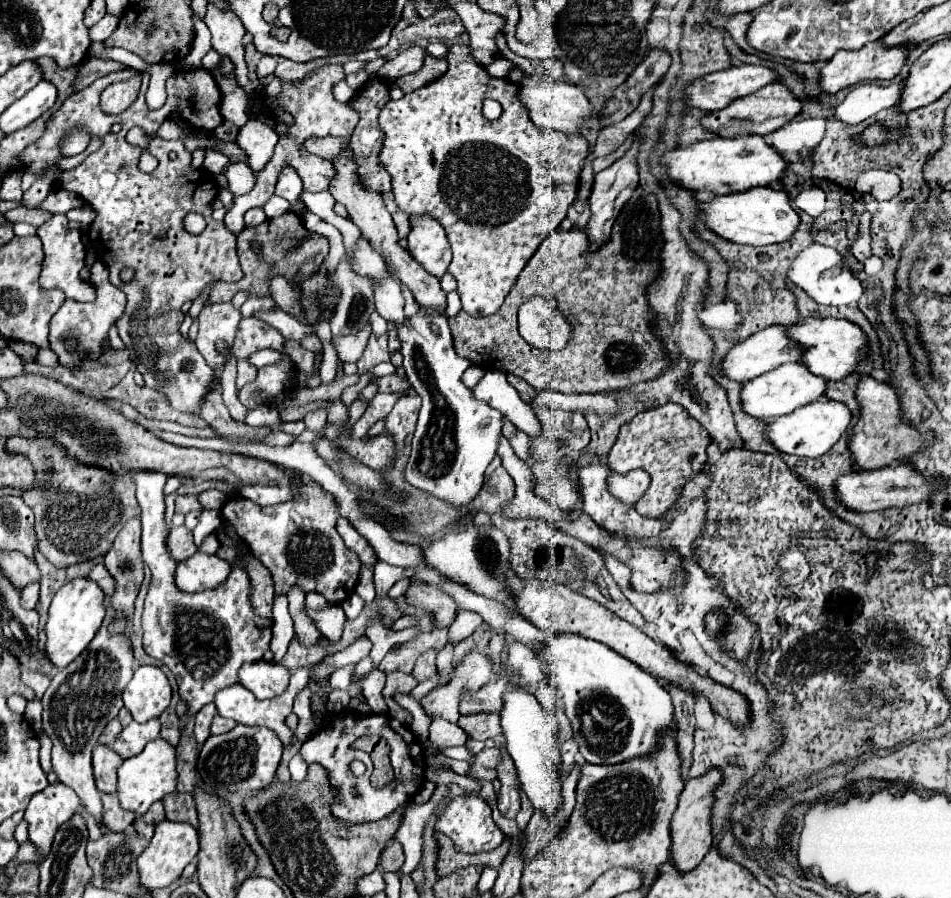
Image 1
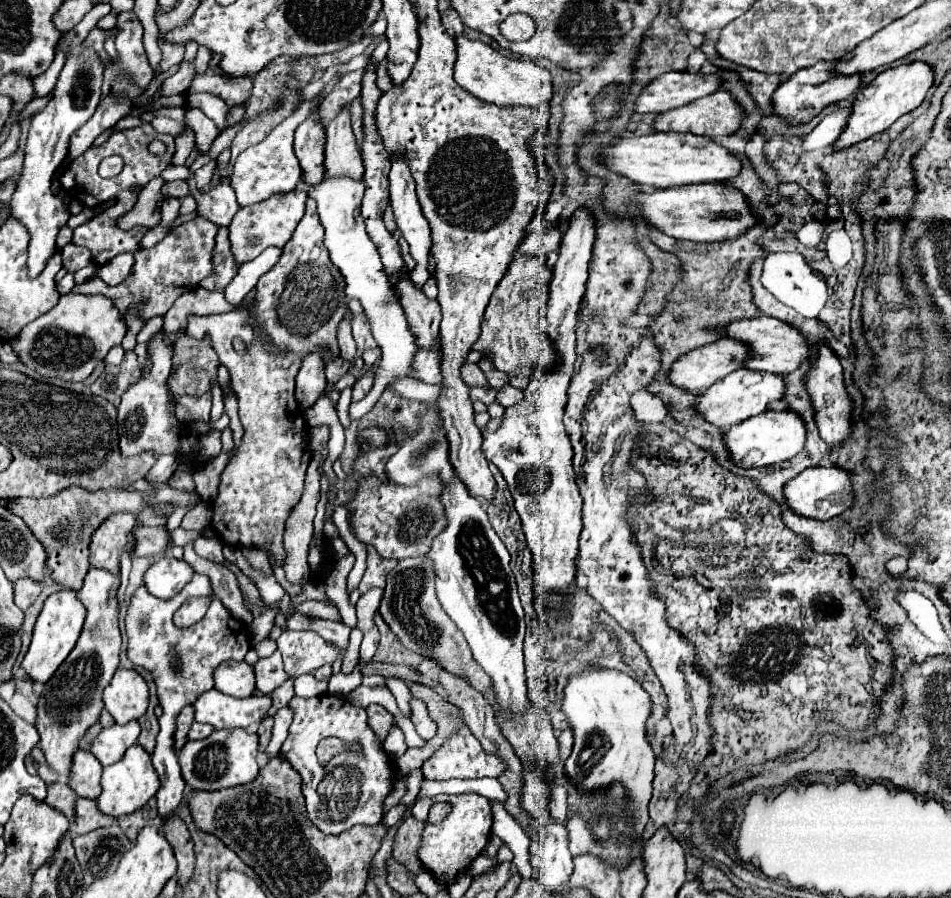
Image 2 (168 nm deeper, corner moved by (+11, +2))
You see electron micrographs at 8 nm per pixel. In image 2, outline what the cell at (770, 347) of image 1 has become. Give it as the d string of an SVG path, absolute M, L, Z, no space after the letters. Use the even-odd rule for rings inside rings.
M720 338L712 344L704 344L696 350L690 350L686 354L682 354L670 368L668 372L668 382L692 392L692 394L700 394L706 386L712 386L718 378L724 378L726 374L742 368L742 358L746 358L744 354L746 350L742 350L742 346L738 346L738 342L730 342L730 338Z

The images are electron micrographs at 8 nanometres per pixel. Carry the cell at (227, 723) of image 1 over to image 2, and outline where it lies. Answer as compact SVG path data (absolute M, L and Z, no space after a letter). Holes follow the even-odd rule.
M194 722L192 728L190 728L190 732L188 732L188 740L204 740L204 738L208 738L210 732L214 732L212 726L206 726L206 724L198 724L198 722Z

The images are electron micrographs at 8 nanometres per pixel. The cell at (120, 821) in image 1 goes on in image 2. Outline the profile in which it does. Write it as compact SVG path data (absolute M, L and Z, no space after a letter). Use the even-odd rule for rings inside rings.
M78 798L76 808L74 808L74 824L72 824L70 832L72 834L86 834L90 830L110 826L110 822L114 822L114 818L106 818L106 814L98 814L94 800Z

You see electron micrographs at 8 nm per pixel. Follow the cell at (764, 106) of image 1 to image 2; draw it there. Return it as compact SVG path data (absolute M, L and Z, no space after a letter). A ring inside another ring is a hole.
M716 90L714 94L698 98L682 108L674 108L674 110L666 110L658 114L652 120L652 128L656 132L690 132L698 136L728 136L738 130L742 118L744 118L744 112L736 104L736 100L728 92Z

